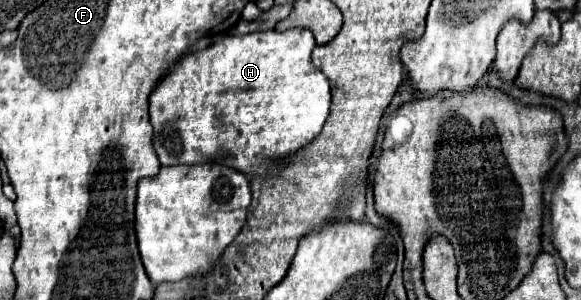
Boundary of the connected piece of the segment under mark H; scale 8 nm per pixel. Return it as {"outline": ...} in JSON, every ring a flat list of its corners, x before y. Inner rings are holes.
{"outline":[[290,28,286,32,266,30,266,32,252,32,252,34,224,34,208,48,184,54,182,58,174,60,174,64,170,64,168,72,160,78,160,82,156,84,156,88,150,94,150,124,154,128,152,146,160,158,160,164,200,164,200,162,220,160,222,156,232,154,232,166,236,170,244,172,248,178,274,172,276,164,272,164,274,160,270,160,270,158,284,158,288,154,294,154,308,142,312,142,320,134,320,130,328,118,328,112,330,112,330,98,332,98,330,82,328,82,326,74,312,64,310,54,312,54,314,46,316,46,314,34,308,28]]}

